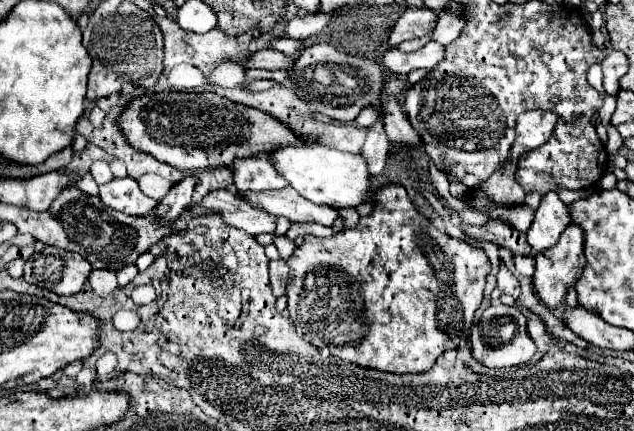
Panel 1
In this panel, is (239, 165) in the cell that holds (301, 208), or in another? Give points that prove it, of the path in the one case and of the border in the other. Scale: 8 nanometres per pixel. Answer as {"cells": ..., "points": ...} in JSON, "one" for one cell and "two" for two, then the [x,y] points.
{"cells":"two","points":[[239,192],[262,193],[263,191],[281,190],[282,188],[286,188],[286,186],[289,185]]}

